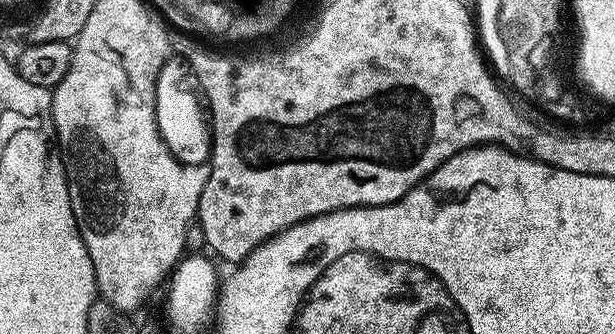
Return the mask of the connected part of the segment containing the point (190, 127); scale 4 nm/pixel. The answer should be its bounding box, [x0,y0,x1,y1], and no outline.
[156,53,212,165]

